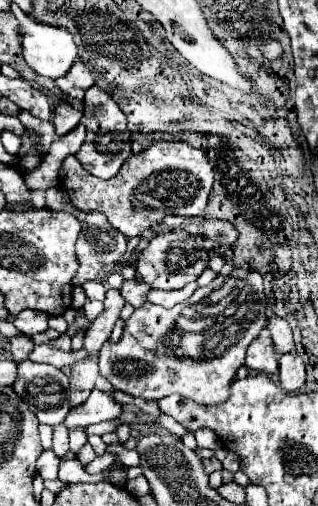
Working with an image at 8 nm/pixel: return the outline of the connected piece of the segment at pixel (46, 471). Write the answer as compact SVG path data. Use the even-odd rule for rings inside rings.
M43 451L37 459L37 473L43 477L43 479L55 479L57 477L57 455L53 451Z

